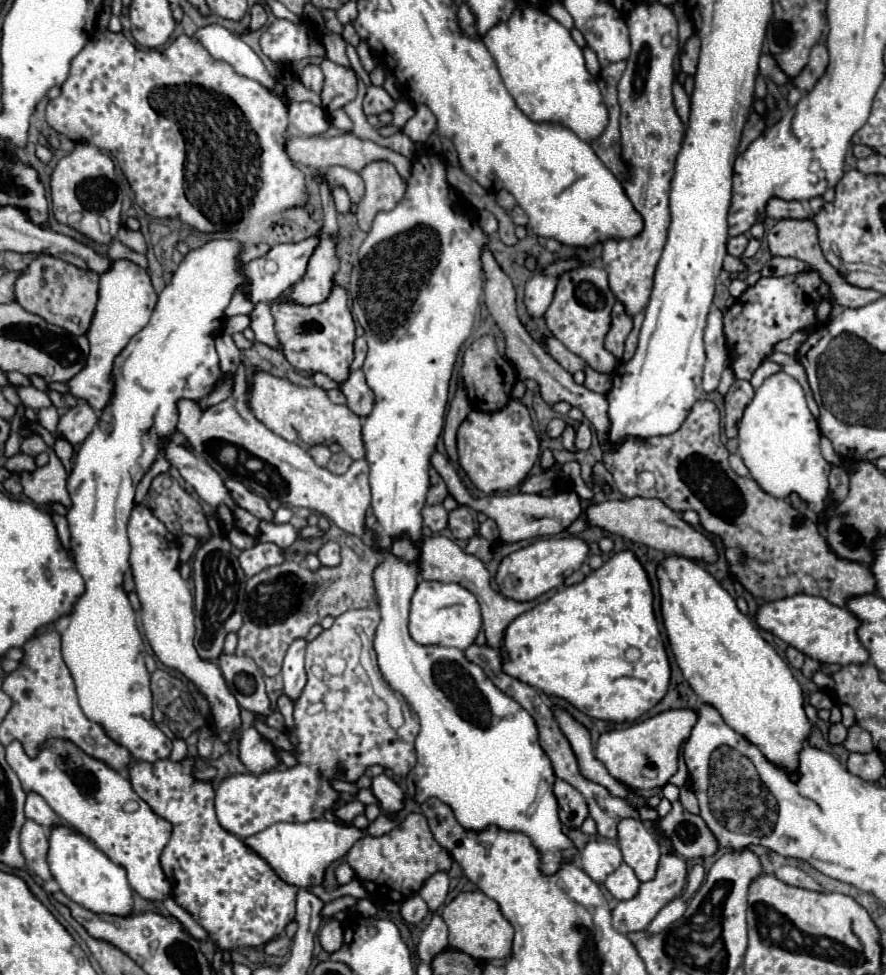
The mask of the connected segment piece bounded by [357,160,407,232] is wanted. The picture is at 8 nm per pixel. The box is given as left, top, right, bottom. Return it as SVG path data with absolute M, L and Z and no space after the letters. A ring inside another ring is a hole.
M371 162L359 172L365 180L365 196L357 206L357 224L363 232L369 232L377 212L393 210L407 190L407 182L397 174L389 162Z

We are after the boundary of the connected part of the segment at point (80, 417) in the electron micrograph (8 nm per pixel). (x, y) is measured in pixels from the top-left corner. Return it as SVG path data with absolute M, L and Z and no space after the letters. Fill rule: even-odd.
M79 402L77 406L69 408L59 418L57 436L65 438L73 446L77 446L89 436L89 430L93 430L95 424L97 424L97 414L93 412L93 408L87 402Z

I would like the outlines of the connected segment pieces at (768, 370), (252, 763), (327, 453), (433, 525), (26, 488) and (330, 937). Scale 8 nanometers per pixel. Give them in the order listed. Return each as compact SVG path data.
M765 360L765 362L755 370L755 374L753 374L753 378L751 378L749 382L751 382L751 386L753 386L753 388L759 388L759 386L761 386L761 382L763 382L765 378L769 378L771 374L775 374L775 372L779 372L779 370L781 370L781 366L777 366L775 362Z
M249 728L249 738L237 740L237 756L253 774L261 774L279 766L279 758L271 742L261 740L261 734L255 728Z
M313 446L307 450L311 454L311 458L317 462L317 466L327 466L329 458L331 458L331 450L327 446Z
M425 506L423 520L431 532L441 532L447 526L447 510L443 506Z
M53 450L49 452L49 462L33 472L19 472L21 484L23 484L23 494L31 498L39 506L49 506L49 504L63 504L65 508L71 506L69 494L65 490L67 482L67 472L61 464L61 460L55 456Z
M325 920L321 930L319 930L319 942L321 942L321 948L329 954L337 952L343 944L343 928L337 920Z

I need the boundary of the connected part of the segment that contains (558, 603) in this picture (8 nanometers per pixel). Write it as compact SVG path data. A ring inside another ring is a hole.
M623 550L613 554L599 570L593 570L583 582L561 588L559 592L555 592L549 600L537 604L535 608L527 610L525 614L517 616L509 628L505 630L505 640L503 640L503 650L507 654L507 662L503 664L503 670L509 676L519 678L521 682L543 690L545 694L551 696L559 696L569 700L575 708L579 708L581 712L585 712L591 718L599 718L599 720L611 720L611 722L633 722L637 718L641 718L649 708L653 708L657 702L663 700L663 696L667 694L669 688L669 680L671 680L671 668L669 668L669 660L665 660L665 646L663 646L663 638L659 634L659 626L655 620L655 612L653 612L653 588L649 582L649 576L645 572L645 568L641 566L641 562L637 560L637 556L631 550ZM629 650L637 650L637 656L629 656Z

